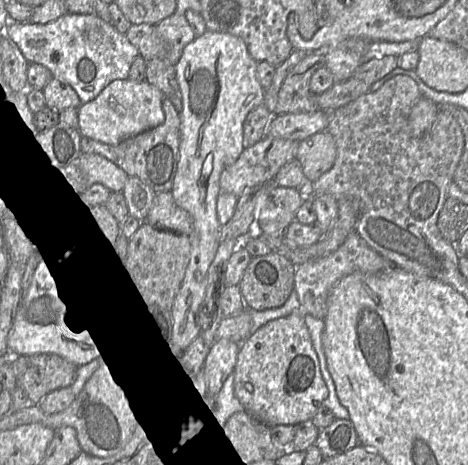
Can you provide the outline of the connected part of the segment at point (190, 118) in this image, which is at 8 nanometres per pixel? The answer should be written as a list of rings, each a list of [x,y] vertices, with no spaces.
[[[207,30],[186,45],[175,65],[176,80],[182,100],[180,112],[179,160],[171,193],[175,203],[191,217],[190,260],[181,287],[170,305],[172,318],[172,344],[187,347],[201,334],[199,308],[207,286],[207,272],[220,244],[220,225],[216,203],[220,194],[220,175],[225,167],[233,164],[245,149],[243,123],[248,113],[264,104],[265,89],[257,79],[257,63],[249,54],[244,40],[228,33]]]

